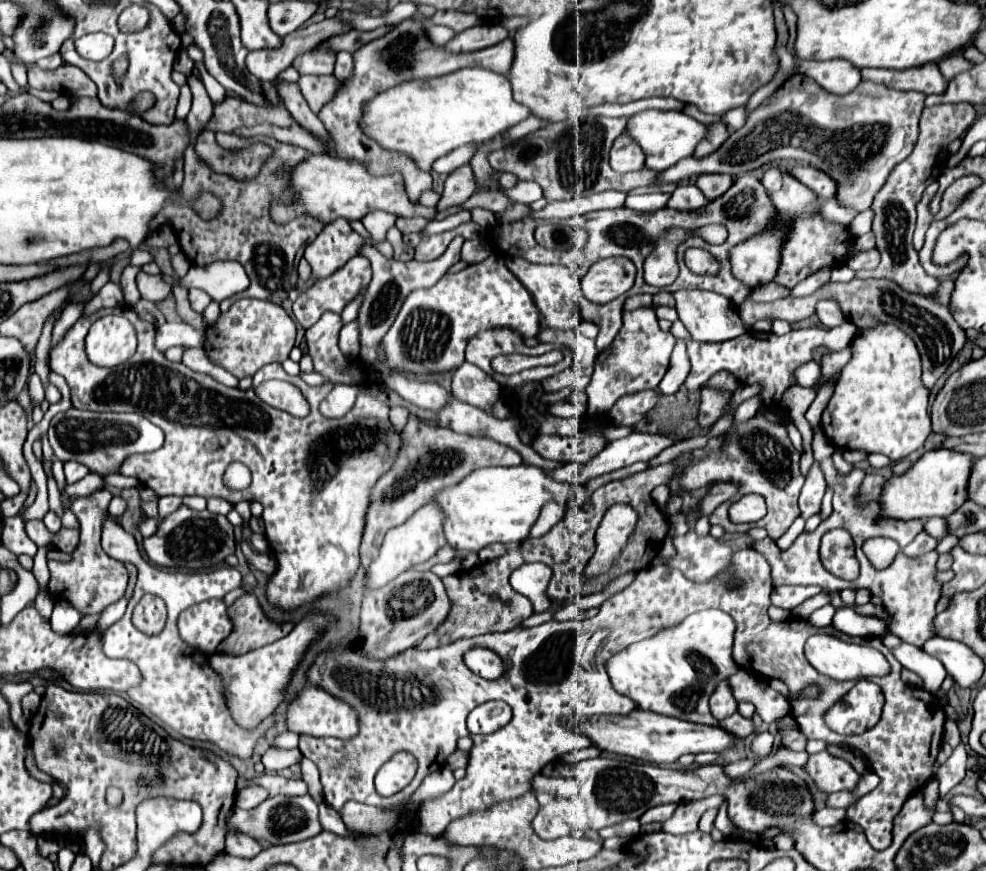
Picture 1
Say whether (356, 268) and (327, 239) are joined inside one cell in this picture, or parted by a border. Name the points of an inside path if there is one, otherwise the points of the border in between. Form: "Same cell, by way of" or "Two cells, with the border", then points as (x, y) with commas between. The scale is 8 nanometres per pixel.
Two cells, with the border (300, 294), (309, 292), (309, 289), (312, 289), (317, 281), (333, 276), (333, 273), (341, 269), (347, 261), (360, 254)

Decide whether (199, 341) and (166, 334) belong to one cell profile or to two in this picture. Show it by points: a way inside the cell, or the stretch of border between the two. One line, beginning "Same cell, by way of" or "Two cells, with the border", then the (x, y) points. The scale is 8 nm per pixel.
Same cell, by way of (182, 337)

